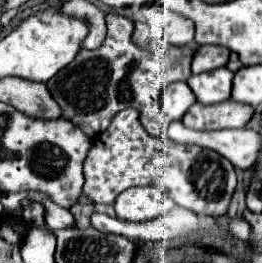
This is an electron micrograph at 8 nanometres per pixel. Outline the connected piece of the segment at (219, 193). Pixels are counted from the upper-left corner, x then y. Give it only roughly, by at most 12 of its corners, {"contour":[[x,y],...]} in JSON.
{"contour":[[137,110],[93,140],[83,194],[113,204],[157,186],[195,214],[223,218],[233,164],[149,136]]}

